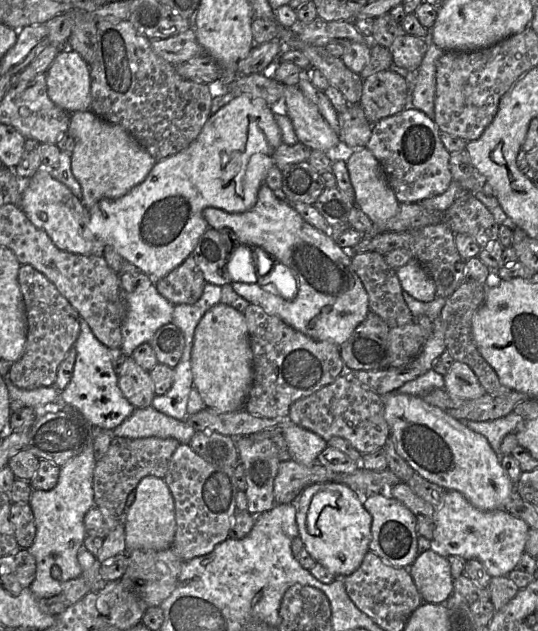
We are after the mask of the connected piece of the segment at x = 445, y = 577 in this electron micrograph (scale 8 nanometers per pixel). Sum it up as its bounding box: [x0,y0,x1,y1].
[408,548,454,603]

